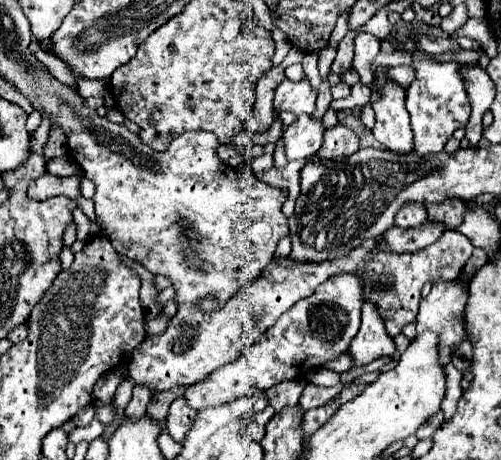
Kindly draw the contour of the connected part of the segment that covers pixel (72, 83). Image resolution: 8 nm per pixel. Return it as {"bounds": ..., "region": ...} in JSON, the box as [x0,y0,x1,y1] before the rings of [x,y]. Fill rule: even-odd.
{"bounds":[30,40,78,88],"region":[[[33,40],[30,44],[30,50],[34,53],[34,56],[46,67],[49,71],[58,79],[61,83],[68,85],[70,87],[78,88],[75,76],[72,74],[67,65],[58,59],[57,57],[46,53],[40,49],[37,40]]]}

